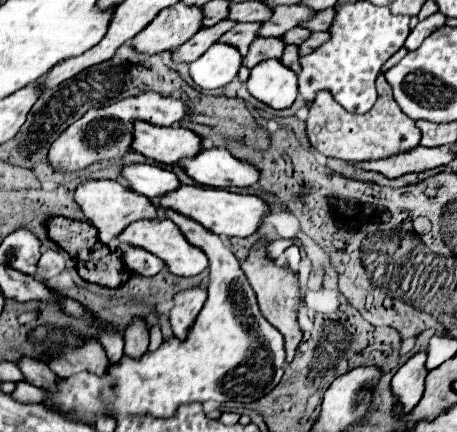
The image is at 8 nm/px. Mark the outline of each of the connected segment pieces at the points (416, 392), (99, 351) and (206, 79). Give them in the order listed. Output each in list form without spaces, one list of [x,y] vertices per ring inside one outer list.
[[[425,352],[415,354],[407,360],[391,380],[391,394],[397,404],[401,404],[403,414],[409,414],[421,400],[425,388],[427,370],[423,368],[423,360],[427,358]]]
[[[95,340],[87,342],[81,348],[65,348],[55,360],[49,362],[49,368],[63,380],[71,378],[79,372],[91,372],[97,376],[105,376],[109,370],[109,360],[103,346]]]
[[[213,44],[199,60],[189,64],[189,76],[201,90],[227,86],[239,72],[241,54],[227,44]]]

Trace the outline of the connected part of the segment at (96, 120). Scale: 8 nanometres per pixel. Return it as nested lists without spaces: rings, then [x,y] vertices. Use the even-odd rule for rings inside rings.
[[[143,92],[133,98],[119,100],[111,106],[103,106],[97,110],[89,110],[85,116],[81,116],[77,122],[73,122],[57,140],[51,144],[49,160],[55,170],[71,172],[81,170],[93,162],[99,160],[113,160],[121,154],[131,150],[131,124],[141,118],[155,126],[173,126],[181,124],[189,118],[189,110],[185,104],[173,96],[161,96],[157,92]]]

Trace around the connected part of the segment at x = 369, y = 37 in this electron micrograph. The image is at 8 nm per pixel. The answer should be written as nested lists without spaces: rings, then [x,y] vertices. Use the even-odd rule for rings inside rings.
[[[353,2],[353,4],[335,4],[335,18],[329,26],[329,40],[315,48],[311,54],[301,56],[299,96],[313,104],[315,94],[329,90],[345,110],[355,114],[365,114],[375,104],[375,78],[381,66],[403,46],[409,34],[409,16],[395,16],[389,8]]]

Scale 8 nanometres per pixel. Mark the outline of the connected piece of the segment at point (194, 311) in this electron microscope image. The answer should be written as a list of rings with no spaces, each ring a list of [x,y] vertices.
[[[193,286],[185,292],[179,292],[175,296],[175,306],[171,310],[171,326],[173,326],[173,332],[179,340],[185,340],[185,336],[189,334],[189,328],[193,326],[197,314],[201,312],[203,304],[205,304],[205,298],[207,298],[207,292]]]

